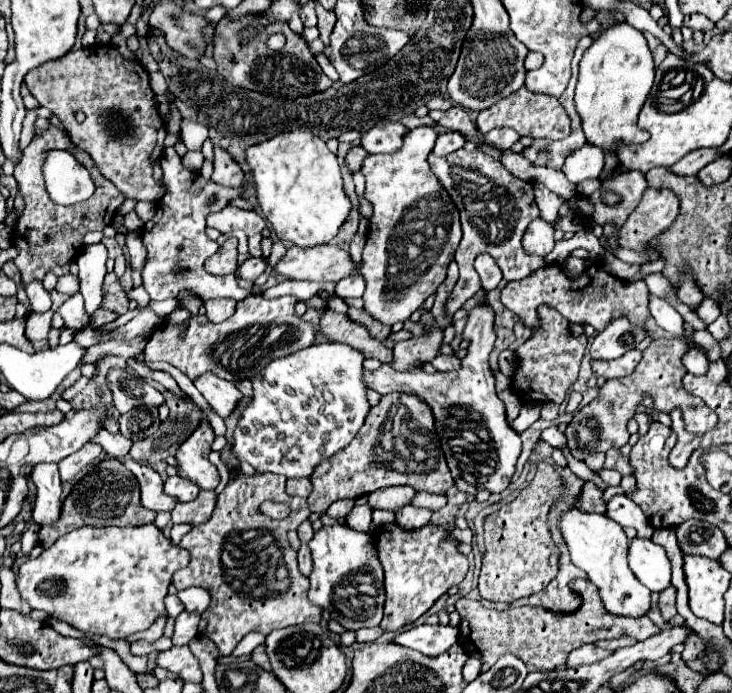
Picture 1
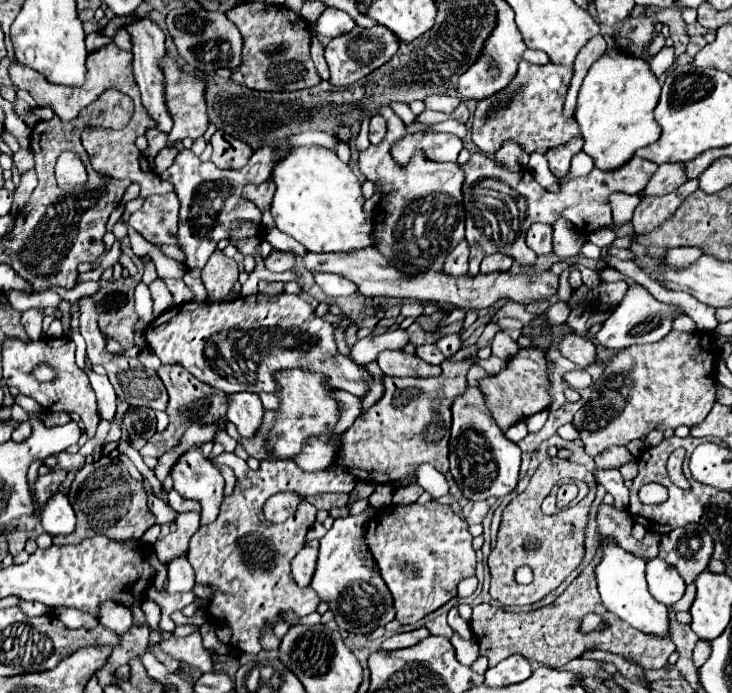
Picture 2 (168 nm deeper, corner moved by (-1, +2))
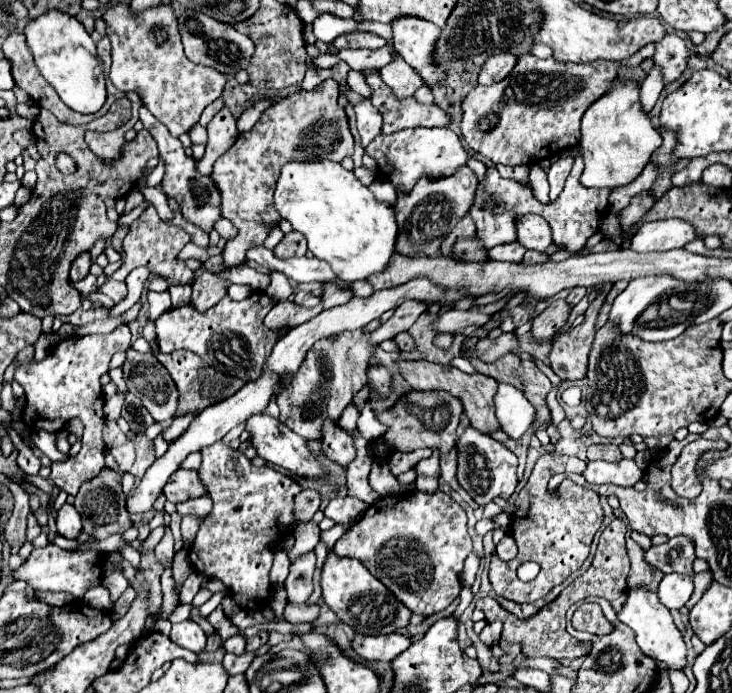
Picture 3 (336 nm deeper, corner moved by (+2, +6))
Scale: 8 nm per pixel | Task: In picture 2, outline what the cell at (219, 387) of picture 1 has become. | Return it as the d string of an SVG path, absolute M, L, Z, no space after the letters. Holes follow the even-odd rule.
M228 393L228 413L226 417L236 425L238 433L252 437L262 421L262 403L254 393Z

